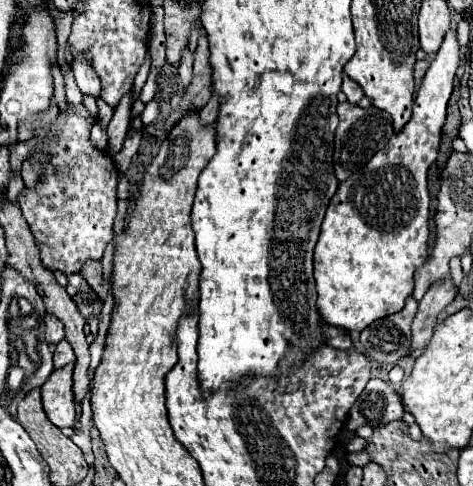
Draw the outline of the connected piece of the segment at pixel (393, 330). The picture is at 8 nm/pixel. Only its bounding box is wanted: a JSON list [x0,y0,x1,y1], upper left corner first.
[361,299,417,365]

